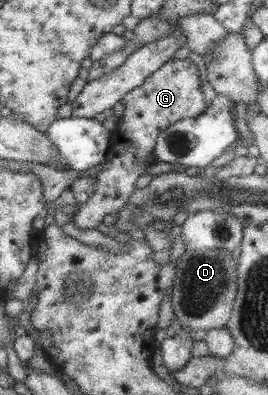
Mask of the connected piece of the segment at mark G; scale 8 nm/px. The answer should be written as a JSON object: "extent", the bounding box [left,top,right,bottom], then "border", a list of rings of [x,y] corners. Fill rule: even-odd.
{"extent":[72,58,205,230],"border":[[[188,58],[168,59],[143,83],[125,93],[120,100],[123,111],[117,116],[116,128],[111,133],[112,143],[109,144],[105,165],[101,165],[101,172],[95,176],[93,195],[85,203],[79,204],[79,210],[72,217],[74,226],[83,230],[93,229],[105,215],[118,212],[136,189],[137,177],[157,163],[153,147],[159,132],[181,118],[197,117],[205,109],[203,99],[197,68]]]}

